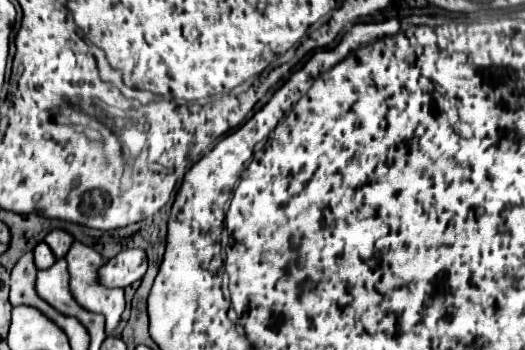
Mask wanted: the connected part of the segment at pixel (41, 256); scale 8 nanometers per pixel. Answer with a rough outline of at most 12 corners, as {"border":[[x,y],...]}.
{"border":[[46,242],[34,248],[34,264],[38,270],[56,262]]}

